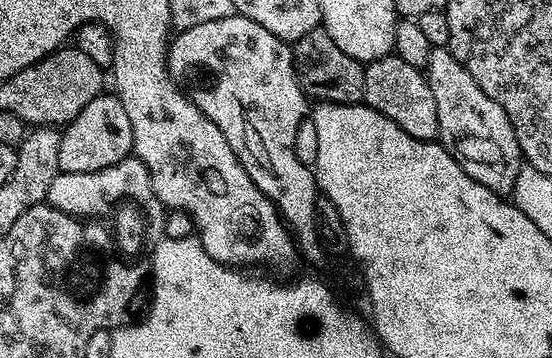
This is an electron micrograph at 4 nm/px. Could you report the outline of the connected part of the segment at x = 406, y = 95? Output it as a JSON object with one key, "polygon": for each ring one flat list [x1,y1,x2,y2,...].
{"polygon":[[396,55,381,57,365,66,362,101,408,131,412,139,432,141,438,136,440,119,436,119,436,99,432,87,428,87,425,72,412,67,412,63,404,63,404,59]]}

